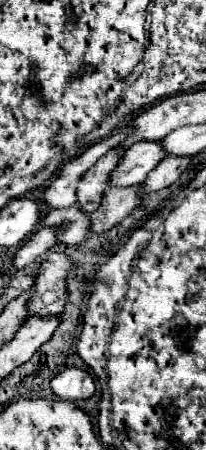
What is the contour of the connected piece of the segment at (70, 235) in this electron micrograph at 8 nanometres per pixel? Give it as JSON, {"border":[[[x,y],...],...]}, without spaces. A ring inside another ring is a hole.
{"border":[[[69,206],[51,210],[43,218],[43,226],[59,226],[59,242],[63,244],[79,244],[91,232],[91,216],[81,206]]]}

